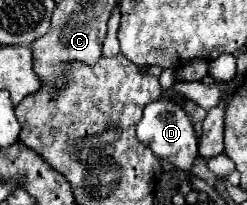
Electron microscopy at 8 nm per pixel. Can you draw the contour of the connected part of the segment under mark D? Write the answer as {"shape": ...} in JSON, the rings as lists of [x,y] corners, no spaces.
{"shape":[[[160,98],[160,100],[148,102],[144,106],[142,118],[136,124],[136,136],[158,158],[172,160],[172,164],[176,164],[180,170],[190,170],[194,158],[198,156],[198,138],[194,134],[194,126],[192,126],[188,114],[182,110],[182,106],[178,102],[172,102],[168,98]]]}

